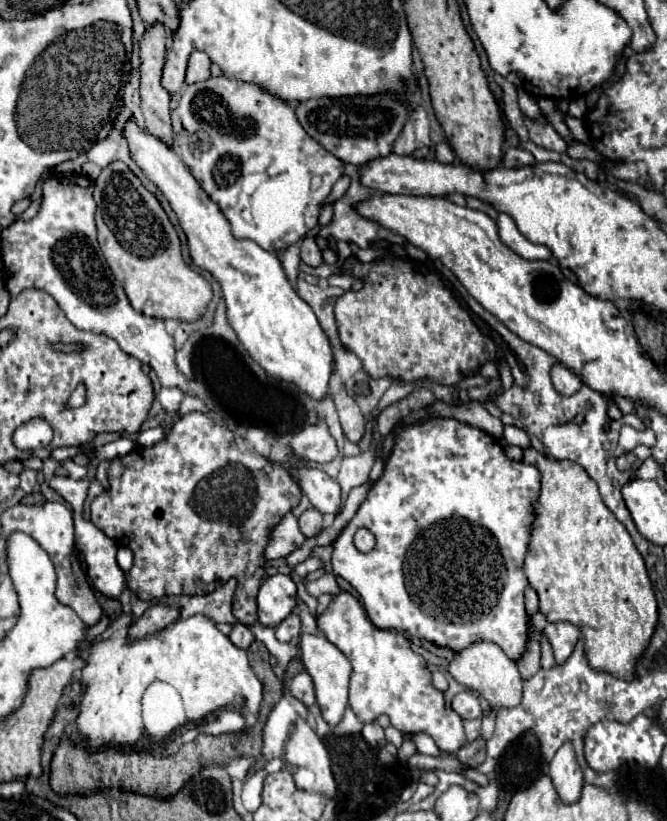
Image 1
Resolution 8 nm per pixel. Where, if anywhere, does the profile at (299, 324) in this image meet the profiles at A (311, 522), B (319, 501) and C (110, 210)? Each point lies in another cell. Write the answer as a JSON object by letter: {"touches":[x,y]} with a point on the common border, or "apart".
{"A":"apart","B":"apart","C":{"touches":[196,268]}}

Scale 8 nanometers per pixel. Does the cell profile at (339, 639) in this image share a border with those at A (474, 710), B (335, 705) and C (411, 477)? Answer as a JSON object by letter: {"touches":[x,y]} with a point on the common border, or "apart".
{"A":{"touches":[454,711]},"B":{"touches":[347,660]},"C":{"touches":[378,626]}}

